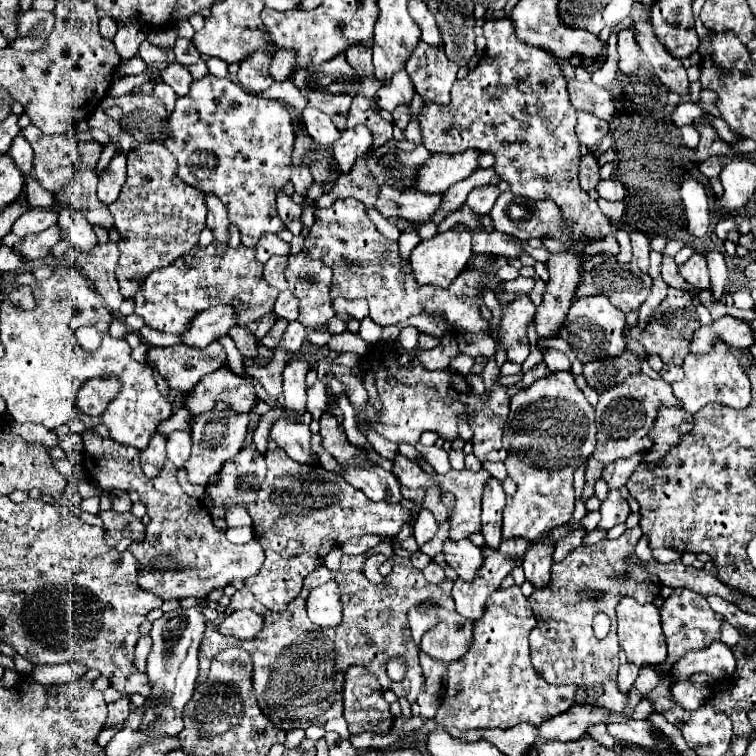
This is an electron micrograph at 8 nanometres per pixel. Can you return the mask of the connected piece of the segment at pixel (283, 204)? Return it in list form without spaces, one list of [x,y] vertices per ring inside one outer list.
[[[282,191],[276,195],[276,203],[278,203],[278,213],[282,217],[284,223],[290,221],[290,217],[300,217],[302,215],[302,207],[296,205],[288,195],[284,195]]]

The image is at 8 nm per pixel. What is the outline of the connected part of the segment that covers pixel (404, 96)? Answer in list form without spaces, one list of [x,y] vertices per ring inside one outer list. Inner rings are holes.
[[[400,71],[394,75],[392,83],[388,85],[382,85],[376,95],[374,95],[374,101],[380,109],[384,111],[394,111],[398,105],[406,105],[412,101],[412,95],[414,95],[414,87],[412,87],[412,81],[408,79],[406,71]]]

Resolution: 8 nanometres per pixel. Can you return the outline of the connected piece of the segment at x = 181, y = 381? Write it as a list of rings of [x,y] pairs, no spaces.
[[[180,343],[172,347],[150,347],[146,363],[166,379],[170,389],[184,393],[204,375],[220,369],[226,363],[226,355],[220,353],[218,343],[210,343],[206,349]]]

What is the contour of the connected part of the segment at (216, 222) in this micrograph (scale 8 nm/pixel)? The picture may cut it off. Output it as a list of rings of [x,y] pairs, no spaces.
[[[206,195],[206,203],[208,203],[206,225],[214,231],[214,239],[220,241],[218,245],[226,245],[226,241],[228,241],[228,223],[230,223],[226,207],[220,203],[220,199],[216,199],[216,195]]]

